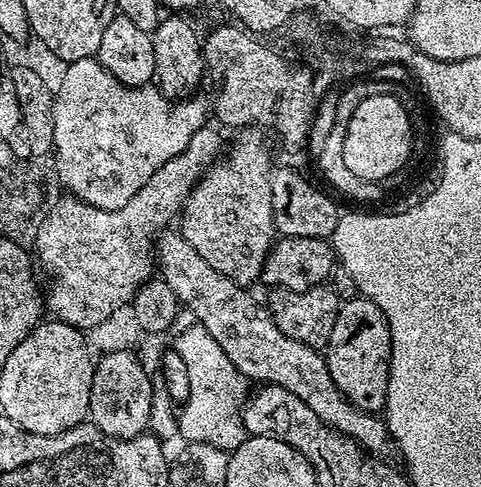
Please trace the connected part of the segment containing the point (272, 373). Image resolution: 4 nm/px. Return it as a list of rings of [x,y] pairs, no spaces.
[[[178,231],[165,232],[159,238],[154,249],[154,257],[158,262],[159,280],[164,281],[170,287],[170,291],[174,291],[181,306],[187,312],[189,309],[196,316],[193,317],[195,324],[201,325],[214,337],[227,358],[249,382],[260,381],[256,383],[286,387],[286,391],[290,391],[290,395],[298,395],[298,399],[302,399],[302,403],[306,403],[310,407],[310,411],[314,411],[314,415],[318,415],[318,419],[322,419],[324,425],[336,429],[352,441],[357,441],[361,449],[373,455],[383,454],[383,449],[390,445],[387,424],[377,414],[355,409],[349,401],[344,400],[334,379],[330,379],[328,363],[323,352],[306,347],[306,343],[298,343],[298,339],[290,339],[290,335],[282,335],[282,331],[278,331],[267,308],[261,302],[259,305],[248,294],[251,292],[245,286],[226,279],[226,275],[222,275],[220,271],[214,271],[214,267],[210,267],[210,263],[206,263],[206,259],[202,259],[202,255],[198,255],[198,251],[194,251],[194,247],[190,247],[190,243],[186,243],[186,239]]]

